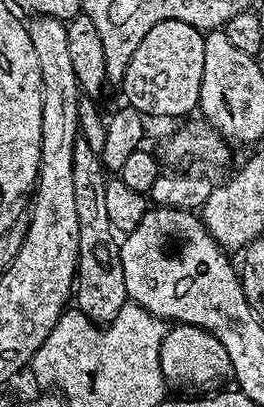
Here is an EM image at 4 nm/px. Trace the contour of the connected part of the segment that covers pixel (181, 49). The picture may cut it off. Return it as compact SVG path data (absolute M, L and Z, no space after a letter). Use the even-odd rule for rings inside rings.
M165 18L160 24L136 44L136 52L132 52L132 60L128 60L128 68L124 72L120 89L125 101L136 108L144 116L154 118L182 118L185 114L195 113L200 100L200 80L204 80L204 34L192 24L184 24L178 18Z

